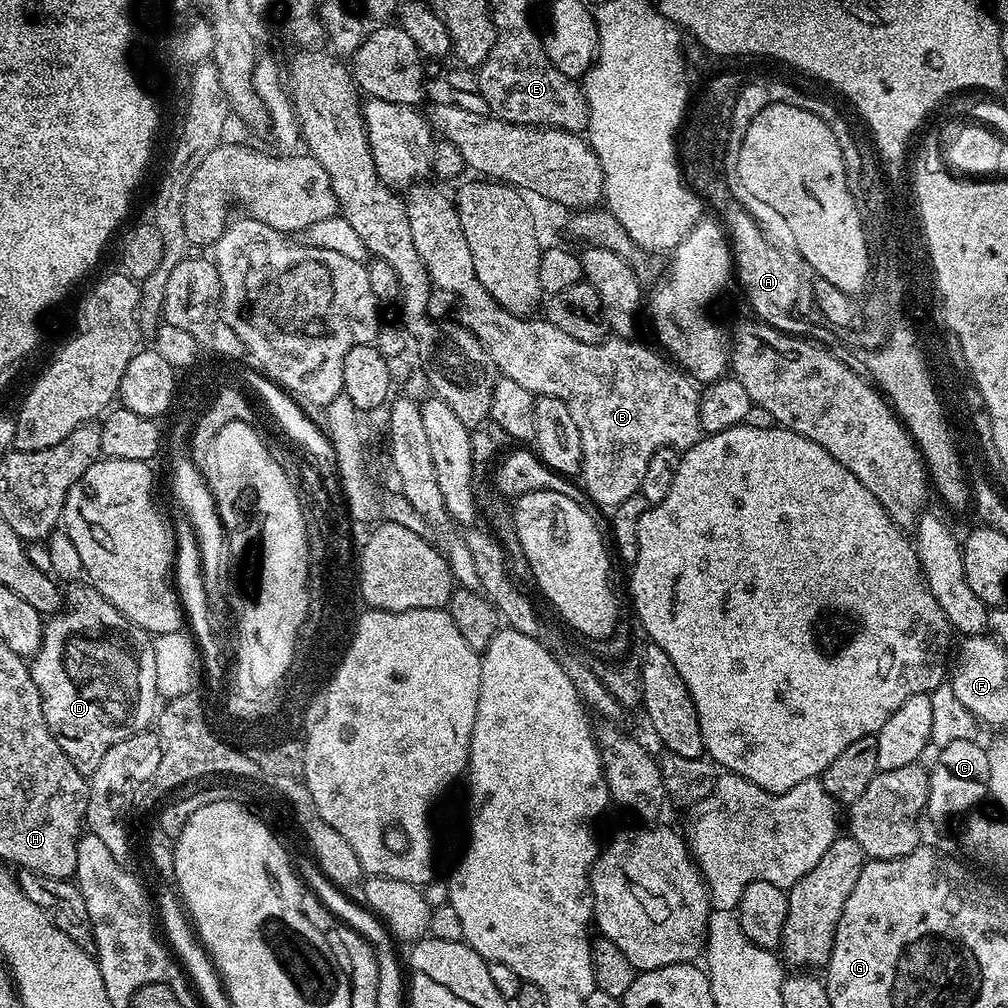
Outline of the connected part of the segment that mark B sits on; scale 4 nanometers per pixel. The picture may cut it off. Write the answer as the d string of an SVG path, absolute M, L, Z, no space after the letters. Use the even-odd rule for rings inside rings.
M416 182L407 189L406 211L410 234L414 234L414 247L418 249L418 258L422 258L426 266L428 279L436 288L451 292L458 301L459 323L470 334L474 334L474 338L478 338L492 360L493 369L500 376L514 378L514 382L526 386L526 390L536 396L553 396L566 402L566 410L570 410L574 426L578 426L578 438L582 438L584 457L578 476L586 496L594 503L601 504L605 510L611 510L626 502L626 498L639 493L642 474L646 474L650 458L657 450L687 450L700 441L700 393L687 372L661 355L655 347L652 349L638 344L637 339L604 338L599 344L587 344L578 338L570 338L570 334L558 330L558 326L551 324L547 318L534 320L535 318L525 318L504 309L482 286L474 272L470 248L466 234L462 234L462 222L456 213L455 203L449 197L447 200L434 185L428 184L425 188L422 185L423 183Z

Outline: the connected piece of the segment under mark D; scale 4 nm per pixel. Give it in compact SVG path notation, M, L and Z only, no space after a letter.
M78 586L69 587L72 589L68 596L66 592L66 607L45 623L40 649L31 657L30 667L34 686L38 686L42 698L46 726L50 726L58 746L62 746L79 772L91 774L102 754L106 754L114 742L122 742L122 738L145 731L157 719L154 646L147 630L130 622L130 618L123 616L98 589L74 587Z

